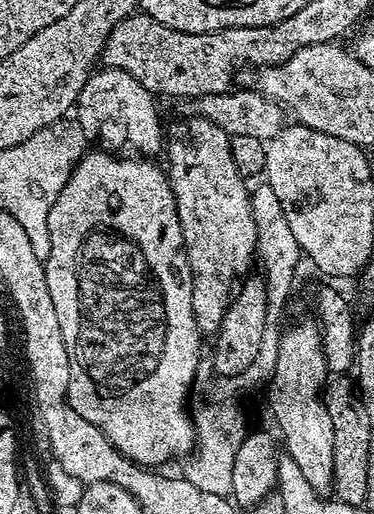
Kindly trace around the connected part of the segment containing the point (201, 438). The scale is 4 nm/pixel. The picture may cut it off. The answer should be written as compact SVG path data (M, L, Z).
M261 182L257 188L253 188L250 200L252 202L252 217L255 218L257 234L257 256L263 264L263 279L266 286L265 327L262 333L261 345L251 366L239 375L229 378L221 378L218 383L220 388L209 391L205 398L199 396L189 406L191 422L194 426L195 437L193 451L186 453L183 462L182 477L191 482L193 486L207 494L216 494L227 498L232 495L232 471L235 457L240 446L249 433L249 426L245 422L243 412L239 406L239 400L250 390L251 386L261 389L268 385L269 378L275 372L276 359L278 358L279 342L281 341L281 328L277 326L285 304L289 298L295 274L299 262L303 260L302 250L297 244L283 209L277 200L273 188L266 182Z

